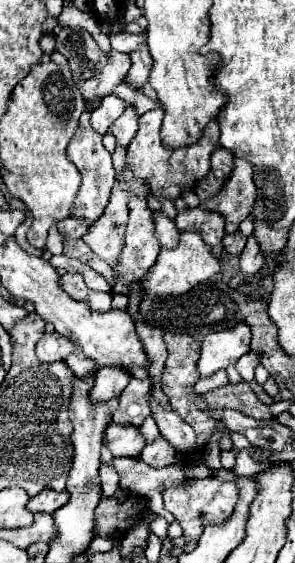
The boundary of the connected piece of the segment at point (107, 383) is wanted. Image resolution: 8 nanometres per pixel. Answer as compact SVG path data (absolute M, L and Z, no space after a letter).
M120 365L100 367L96 371L96 383L92 387L90 399L94 403L100 403L100 401L108 401L108 399L120 397L120 393L124 391L124 387L128 385L130 379L132 379L132 375Z

